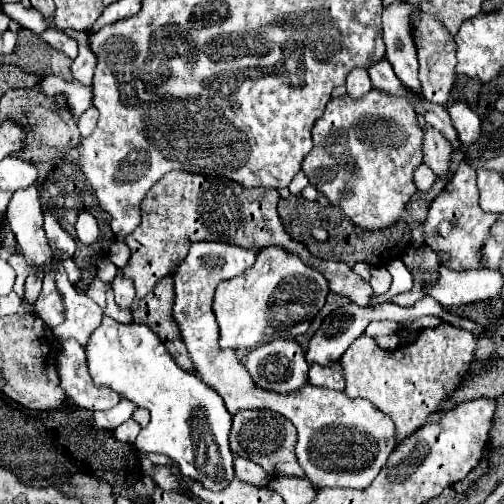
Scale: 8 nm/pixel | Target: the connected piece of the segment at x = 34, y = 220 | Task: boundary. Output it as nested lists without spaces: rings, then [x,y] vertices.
[[[27,188],[15,192],[7,206],[9,226],[23,250],[27,264],[35,270],[49,270],[53,252],[47,244],[43,230],[43,210],[39,202],[37,188]]]

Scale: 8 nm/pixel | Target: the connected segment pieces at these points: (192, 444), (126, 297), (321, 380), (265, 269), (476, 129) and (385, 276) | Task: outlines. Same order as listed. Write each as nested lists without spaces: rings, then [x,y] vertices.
[[[103,315],[101,326],[85,344],[85,360],[97,388],[111,388],[119,396],[149,410],[151,422],[135,440],[139,450],[169,456],[183,476],[201,482],[207,490],[217,492],[233,480],[233,454],[227,442],[231,414],[213,388],[173,362],[153,330],[135,322],[119,324]]]
[[[119,270],[119,274],[113,280],[113,292],[115,292],[117,306],[125,308],[125,310],[131,310],[133,300],[135,300],[135,288],[133,288],[131,280],[125,280],[125,276],[121,274],[121,270]]]
[[[339,362],[331,364],[331,366],[319,366],[313,364],[309,368],[309,384],[313,386],[321,386],[321,388],[331,388],[331,390],[343,390],[343,372]]]
[[[265,248],[245,274],[221,282],[215,290],[213,312],[219,324],[219,348],[251,350],[275,338],[305,334],[315,314],[323,308],[327,294],[327,280],[319,272],[313,272],[283,248]]]
[[[465,102],[449,104],[447,110],[453,116],[453,124],[455,124],[457,132],[459,132],[459,140],[463,144],[467,144],[467,146],[477,142],[477,138],[481,136],[481,120],[479,120],[479,116]]]
[[[383,266],[371,270],[371,288],[375,294],[385,294],[390,288],[390,274]]]

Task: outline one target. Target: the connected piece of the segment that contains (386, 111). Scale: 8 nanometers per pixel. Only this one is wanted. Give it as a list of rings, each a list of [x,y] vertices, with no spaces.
[[[371,90],[369,94],[365,94],[365,96],[359,98],[359,100],[355,100],[355,98],[351,98],[351,96],[341,96],[341,98],[333,98],[333,100],[327,104],[323,116],[315,120],[311,132],[313,132],[313,150],[311,150],[311,152],[307,154],[307,158],[303,160],[303,172],[305,172],[305,176],[309,178],[309,182],[311,182],[331,204],[339,206],[339,208],[345,212],[345,216],[351,218],[351,222],[353,222],[355,226],[359,226],[359,228],[363,228],[363,230],[385,230],[385,228],[393,226],[393,224],[401,218],[401,214],[403,214],[405,204],[409,202],[409,198],[417,192],[417,186],[415,186],[415,180],[413,180],[413,172],[415,172],[415,168],[423,162],[423,130],[421,130],[421,126],[419,126],[419,122],[417,122],[417,114],[413,112],[413,108],[409,108],[409,104],[405,104],[405,100],[399,100],[399,96],[387,96],[385,92],[381,94],[381,92],[377,92],[377,90]]]

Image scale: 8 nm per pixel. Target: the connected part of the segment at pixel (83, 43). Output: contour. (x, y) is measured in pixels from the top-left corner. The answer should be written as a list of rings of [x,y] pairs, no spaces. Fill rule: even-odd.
[[[70,29],[64,32],[78,42],[78,56],[71,64],[71,78],[81,82],[81,84],[91,84],[93,78],[93,68],[97,64],[97,58],[93,52],[89,52],[89,36],[82,31],[73,31]]]

